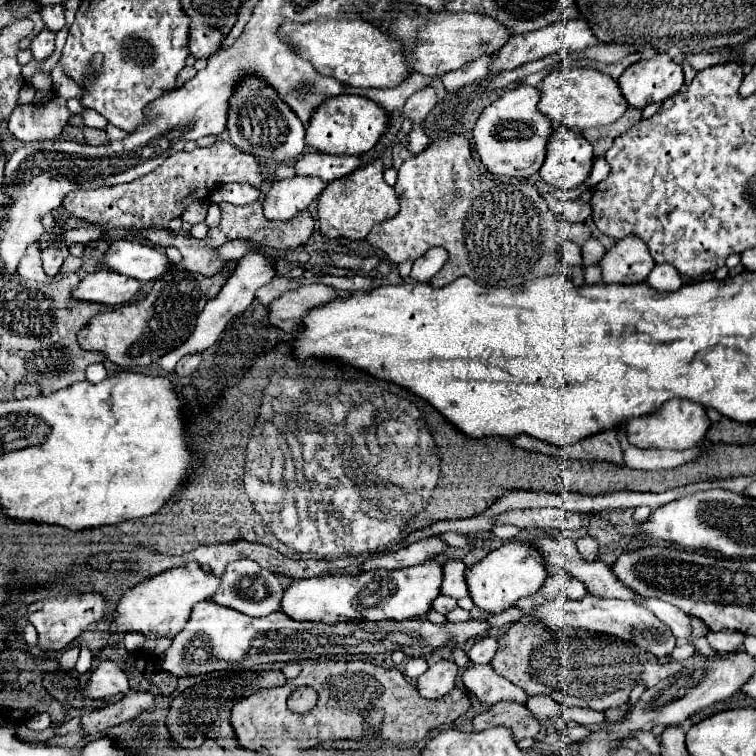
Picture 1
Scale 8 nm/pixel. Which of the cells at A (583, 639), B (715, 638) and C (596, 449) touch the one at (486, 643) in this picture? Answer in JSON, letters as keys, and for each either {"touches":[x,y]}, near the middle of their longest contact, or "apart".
{"A":{"touches":[495,651]},"B":"apart","C":"apart"}

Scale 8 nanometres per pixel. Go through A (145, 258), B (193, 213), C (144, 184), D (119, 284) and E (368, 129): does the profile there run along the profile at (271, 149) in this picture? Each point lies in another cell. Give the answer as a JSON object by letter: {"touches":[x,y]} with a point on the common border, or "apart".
{"A":"apart","B":"apart","C":{"touches":[246,152]},"D":"apart","E":{"touches":[305,134]}}

